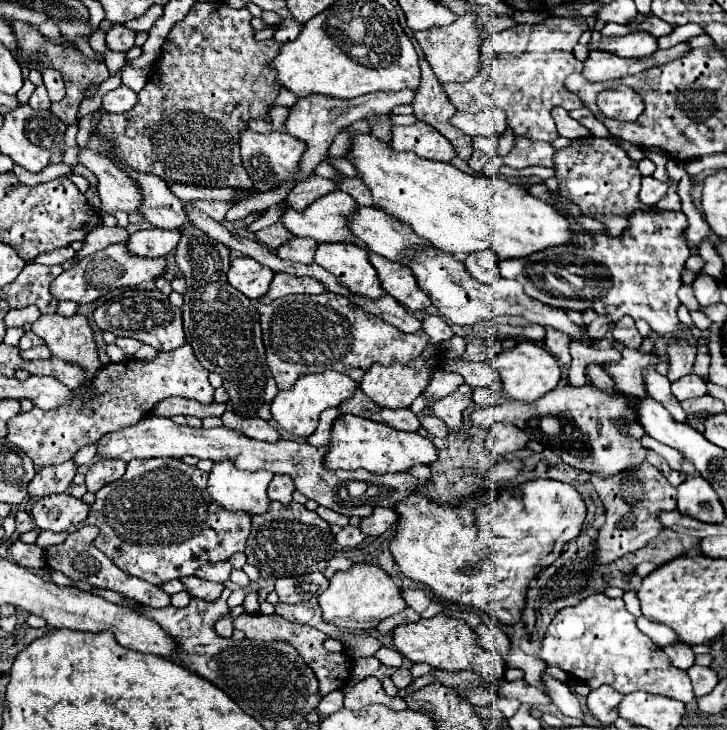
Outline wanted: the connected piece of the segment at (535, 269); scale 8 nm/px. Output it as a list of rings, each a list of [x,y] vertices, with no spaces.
[[[545,182],[531,186],[529,192],[535,198],[541,198],[547,204],[555,206],[555,210],[561,216],[565,216],[565,220],[569,222],[569,228],[573,228],[573,236],[577,236],[577,244],[565,244],[565,248],[545,248],[545,252],[535,252],[533,256],[525,256],[525,260],[501,260],[499,268],[501,268],[503,278],[519,280],[527,296],[549,306],[561,306],[565,310],[579,310],[579,312],[593,308],[599,314],[603,312],[609,314],[613,322],[629,314],[633,318],[645,318],[647,324],[659,334],[673,334],[677,338],[685,336],[685,328],[681,326],[677,318],[677,308],[681,304],[677,298],[677,290],[683,284],[681,280],[683,264],[691,254],[685,242],[685,230],[689,222],[681,210],[673,212],[673,210],[653,208],[653,210],[633,212],[633,216],[629,216],[627,220],[629,226],[625,228],[625,232],[621,236],[609,238],[605,224],[601,224],[599,220],[589,220],[587,216],[581,216],[581,210],[577,208],[577,204],[573,204],[571,200],[565,200],[565,196],[557,192],[551,192],[545,186]]]

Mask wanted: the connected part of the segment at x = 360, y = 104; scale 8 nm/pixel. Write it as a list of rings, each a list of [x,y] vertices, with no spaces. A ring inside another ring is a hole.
[[[401,90],[401,92],[377,92],[377,94],[369,94],[369,96],[357,96],[353,100],[333,100],[329,96],[305,96],[301,100],[297,100],[291,108],[289,108],[289,118],[285,122],[287,132],[299,140],[303,140],[307,144],[307,152],[303,154],[301,160],[301,172],[297,174],[297,182],[305,180],[309,174],[313,174],[313,168],[325,158],[329,144],[333,142],[333,138],[339,134],[341,128],[345,128],[347,124],[353,124],[361,118],[371,118],[373,114],[391,114],[391,110],[399,104],[411,104],[413,102],[413,90]]]

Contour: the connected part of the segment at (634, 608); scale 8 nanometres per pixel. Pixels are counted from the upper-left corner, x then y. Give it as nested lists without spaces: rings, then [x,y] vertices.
[[[630,589],[625,591],[623,595],[623,600],[625,602],[625,607],[627,608],[627,611],[629,611],[637,618],[642,615],[640,602],[636,596],[636,590]]]

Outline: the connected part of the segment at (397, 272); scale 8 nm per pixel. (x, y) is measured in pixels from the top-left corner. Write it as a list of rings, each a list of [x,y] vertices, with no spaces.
[[[369,252],[369,260],[373,268],[379,272],[381,286],[387,290],[387,294],[391,294],[407,310],[417,312],[431,304],[429,296],[421,292],[417,278],[413,276],[413,272],[409,272],[405,264],[385,260],[385,256],[373,256],[373,252]]]

